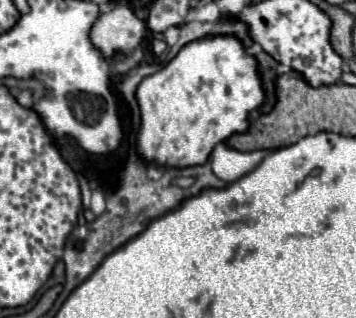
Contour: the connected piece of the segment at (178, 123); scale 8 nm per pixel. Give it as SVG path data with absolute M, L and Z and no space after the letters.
M208 35L196 39L180 49L180 53L158 73L148 75L138 91L140 103L140 133L138 133L138 153L148 163L160 163L166 167L190 167L204 165L212 153L212 149L226 141L234 133L242 133L250 125L250 113L264 105L264 89L262 77L258 71L256 57L248 55L242 41L234 35Z

